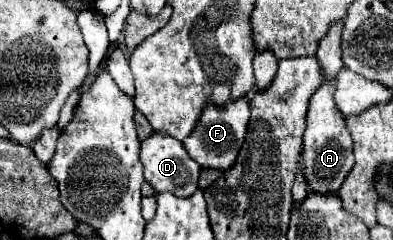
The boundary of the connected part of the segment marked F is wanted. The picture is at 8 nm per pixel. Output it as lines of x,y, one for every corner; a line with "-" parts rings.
247,97
235,99
233,103
225,103
225,107
205,105
205,111
201,113
197,127
191,131
189,137
183,139
183,147
201,167
227,171
239,155
239,149
247,133
247,123
249,123
249,99

